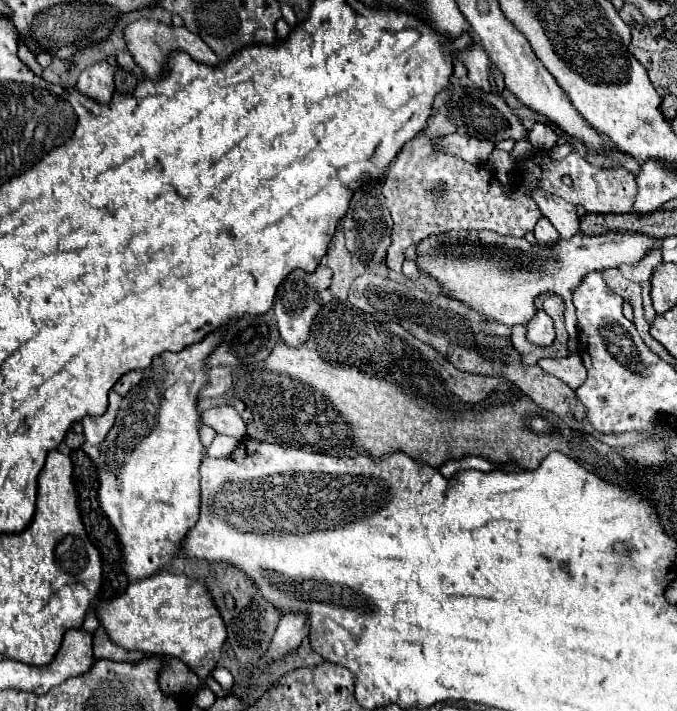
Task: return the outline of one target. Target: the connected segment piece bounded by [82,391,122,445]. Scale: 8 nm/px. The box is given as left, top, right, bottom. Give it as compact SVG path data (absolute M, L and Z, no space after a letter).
M110 391L108 395L108 409L104 411L104 415L98 417L84 417L82 419L82 427L84 427L84 439L90 445L100 445L108 433L108 429L114 425L116 419L116 411L120 407L122 397L116 391Z

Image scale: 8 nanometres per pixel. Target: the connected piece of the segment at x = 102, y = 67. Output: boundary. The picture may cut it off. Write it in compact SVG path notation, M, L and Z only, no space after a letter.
M98 61L84 69L76 83L78 91L90 95L100 103L108 103L114 93L114 67L106 61Z

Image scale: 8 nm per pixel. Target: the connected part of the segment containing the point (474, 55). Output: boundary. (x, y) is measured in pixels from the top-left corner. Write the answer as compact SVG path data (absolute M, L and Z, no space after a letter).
M480 45L468 49L468 53L460 53L460 57L464 61L464 65L468 67L468 77L474 83L474 87L482 89L482 91L490 91L490 81L488 81L488 65L490 59L484 53L484 49Z

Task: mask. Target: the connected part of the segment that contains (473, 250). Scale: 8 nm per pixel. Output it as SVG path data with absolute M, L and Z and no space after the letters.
M456 231L456 233L442 233L436 237L428 237L424 241L418 243L418 267L422 273L430 275L432 279L436 279L442 285L442 291L452 297L458 299L462 303L466 303L468 307L476 309L478 313L484 313L486 317L504 323L504 325L526 325L534 313L534 299L542 293L558 293L565 303L565 327L569 334L568 348L570 353L578 353L579 343L577 340L577 318L575 308L572 303L572 289L580 283L580 279L590 273L590 271L604 271L608 267L618 267L622 263L628 265L636 265L650 249L654 249L660 241L652 239L652 237L644 237L644 233L636 235L636 233L606 233L606 235L576 235L572 239L560 239L556 245L552 247L544 247L544 245L530 245L526 239L516 239L516 237L502 237L496 235L492 231Z

